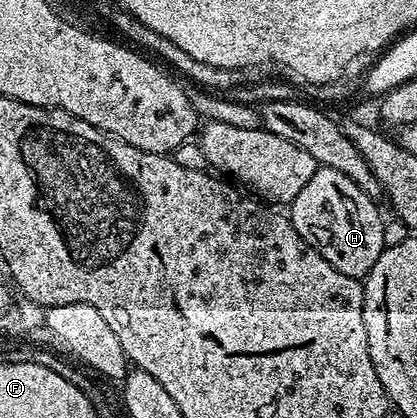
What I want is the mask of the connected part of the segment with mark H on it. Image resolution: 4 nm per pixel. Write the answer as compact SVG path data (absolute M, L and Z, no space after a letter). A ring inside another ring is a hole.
M318 167L317 173L299 190L287 215L295 230L315 249L335 270L348 276L363 278L375 266L381 251L387 247L385 224L381 212L373 205L374 197L347 178L339 170Z

